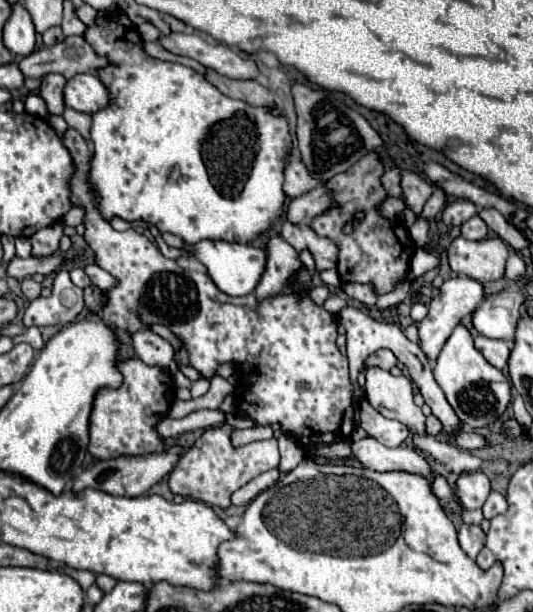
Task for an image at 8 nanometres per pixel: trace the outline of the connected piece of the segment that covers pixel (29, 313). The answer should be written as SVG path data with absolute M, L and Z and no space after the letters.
M61 268L53 282L53 294L49 298L35 298L25 308L25 326L55 326L55 324L69 324L77 318L83 310L83 290L77 288L71 278L69 270Z

